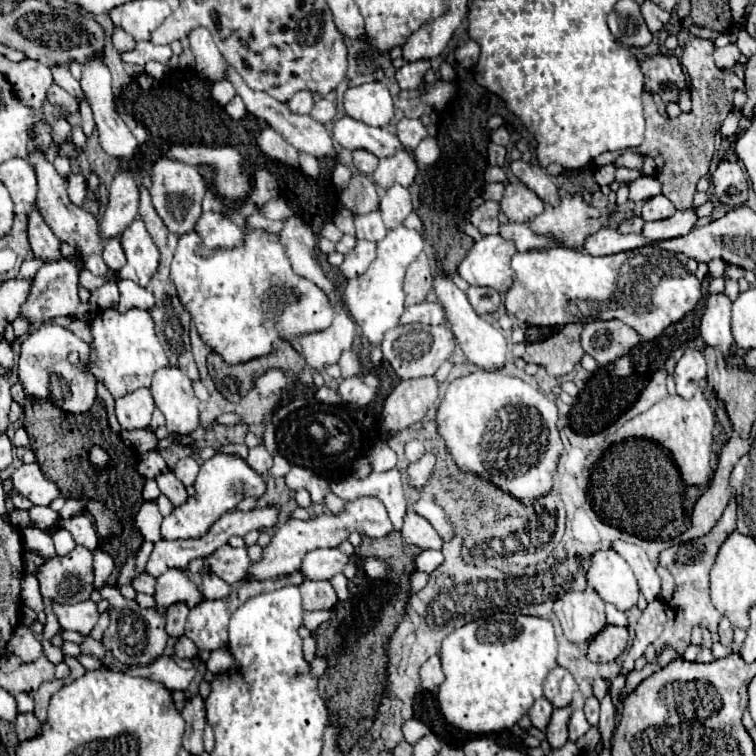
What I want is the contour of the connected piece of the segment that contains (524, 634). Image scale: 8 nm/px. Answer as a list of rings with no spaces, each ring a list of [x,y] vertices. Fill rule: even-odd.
[[[494,614],[484,620],[470,622],[452,634],[448,634],[440,648],[440,660],[444,670],[444,682],[438,692],[438,704],[446,720],[470,734],[488,734],[510,730],[534,704],[536,696],[542,696],[546,674],[556,666],[556,636],[550,620],[534,616]]]

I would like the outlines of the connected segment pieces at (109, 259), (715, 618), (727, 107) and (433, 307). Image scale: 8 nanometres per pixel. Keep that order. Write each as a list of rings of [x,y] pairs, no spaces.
[[[110,238],[110,240],[104,244],[102,258],[104,258],[104,262],[108,264],[110,270],[120,270],[120,268],[126,264],[126,256],[124,256],[124,250],[122,250],[118,238]]]
[[[732,498],[728,508],[724,510],[720,522],[706,536],[666,548],[658,556],[660,566],[664,566],[674,576],[674,594],[664,604],[666,606],[666,624],[664,624],[664,632],[654,642],[656,654],[660,654],[666,646],[672,646],[676,650],[676,654],[682,656],[690,644],[690,632],[694,626],[702,626],[702,628],[708,628],[710,632],[716,632],[716,628],[722,620],[722,614],[710,602],[710,570],[714,566],[720,546],[734,530],[736,530],[736,500]]]
[[[696,38],[684,48],[682,56],[682,66],[688,72],[690,78],[690,92],[692,92],[692,110],[688,114],[680,114],[678,118],[669,118],[658,113],[653,95],[650,92],[644,92],[644,116],[646,116],[646,138],[644,142],[636,148],[642,156],[652,156],[656,160],[656,176],[662,184],[662,194],[676,206],[676,210],[688,210],[692,206],[692,196],[696,192],[696,182],[708,174],[708,166],[714,154],[714,136],[720,130],[724,118],[732,110],[732,100],[736,90],[744,90],[744,80],[738,78],[734,72],[726,72],[716,68],[714,58],[712,58],[714,46],[712,40],[702,40]]]
[[[420,302],[420,304],[408,306],[404,316],[400,318],[400,324],[414,324],[414,322],[444,324],[446,314],[442,310],[442,304],[440,302]]]

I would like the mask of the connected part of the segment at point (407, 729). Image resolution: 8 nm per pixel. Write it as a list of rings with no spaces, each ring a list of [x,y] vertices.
[[[418,720],[404,722],[402,730],[404,730],[404,738],[406,738],[410,744],[414,744],[414,742],[418,742],[420,738],[424,738],[426,734],[430,734],[430,730],[428,730],[422,722],[418,722]]]

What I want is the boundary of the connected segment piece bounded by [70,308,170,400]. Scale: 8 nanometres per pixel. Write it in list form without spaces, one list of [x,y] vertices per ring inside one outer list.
[[[116,308],[98,310],[94,318],[90,318],[90,332],[92,344],[88,364],[84,364],[78,354],[70,354],[70,362],[74,366],[88,368],[92,376],[100,380],[116,400],[138,388],[150,388],[154,372],[158,368],[170,366],[166,352],[156,336],[154,320],[146,310],[140,308],[130,308],[126,312],[118,312]]]

